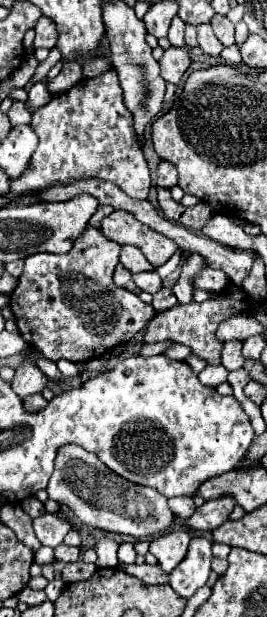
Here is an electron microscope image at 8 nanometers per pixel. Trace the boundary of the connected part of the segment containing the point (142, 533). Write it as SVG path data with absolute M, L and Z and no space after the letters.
M77 445L59 447L55 459L55 471L49 479L47 493L53 501L67 505L77 519L87 527L97 527L109 533L131 535L135 539L153 539L169 531L173 513L167 507L167 497L159 491L143 485L135 485L109 467L105 467L93 453Z

